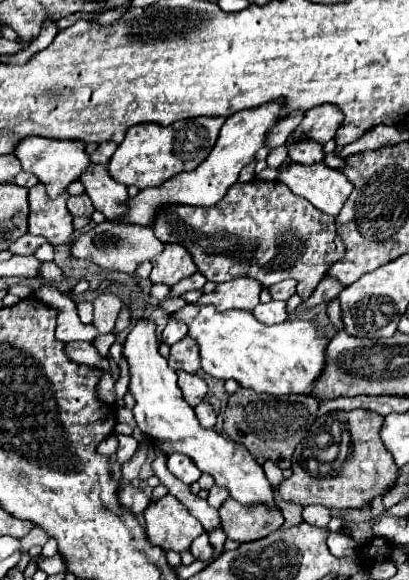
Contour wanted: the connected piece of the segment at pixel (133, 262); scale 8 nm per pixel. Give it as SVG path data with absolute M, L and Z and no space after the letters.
M119 222L97 224L93 230L81 234L77 240L71 242L71 254L75 258L85 258L105 270L117 270L117 272L125 272L125 274L133 274L141 262L151 260L161 250L163 250L163 242L153 234L151 228L119 224Z

